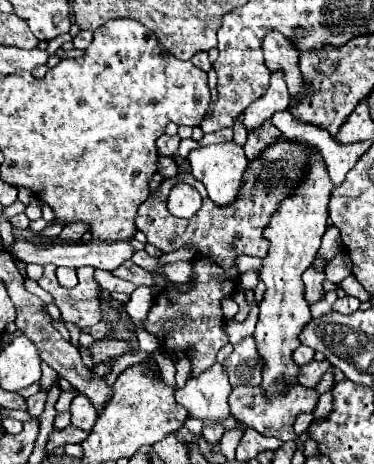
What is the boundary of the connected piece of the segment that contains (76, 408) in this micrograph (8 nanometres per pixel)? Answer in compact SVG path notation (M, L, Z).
M78 394L70 406L70 412L72 412L72 424L76 424L78 428L92 428L96 424L96 418L98 418L98 412L96 408L92 406L92 402L88 400L88 396L84 394Z

